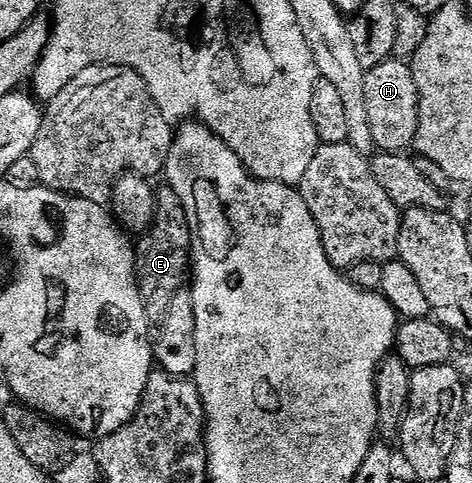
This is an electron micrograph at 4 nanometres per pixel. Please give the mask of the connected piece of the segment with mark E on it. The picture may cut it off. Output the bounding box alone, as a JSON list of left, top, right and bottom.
[135,187,194,325]

